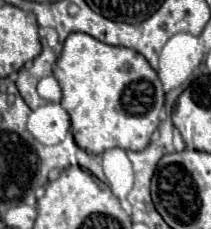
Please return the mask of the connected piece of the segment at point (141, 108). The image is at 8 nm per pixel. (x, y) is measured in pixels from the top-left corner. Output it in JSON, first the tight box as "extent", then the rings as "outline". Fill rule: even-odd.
{"extent":[54,33,164,153],"outline":[[[72,33],[64,41],[54,77],[64,93],[60,105],[68,111],[74,139],[82,149],[92,153],[112,147],[142,151],[150,143],[160,123],[164,89],[144,55],[128,47],[102,43],[86,33]]]}

